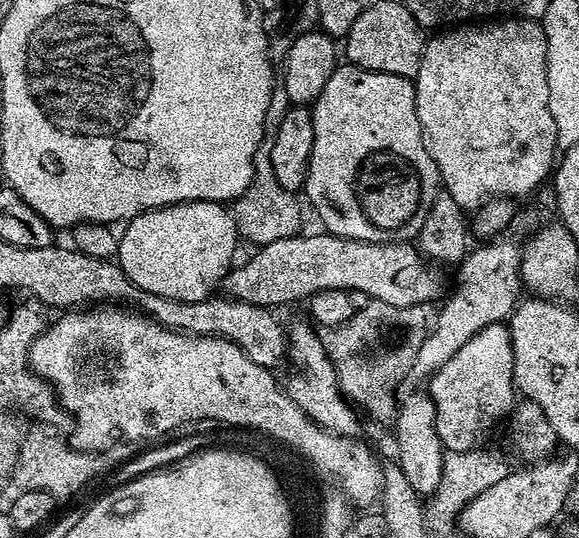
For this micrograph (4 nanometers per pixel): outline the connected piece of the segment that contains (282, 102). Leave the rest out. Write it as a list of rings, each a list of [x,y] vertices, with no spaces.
[[[281,82],[275,83],[272,90],[272,102],[268,102],[268,114],[264,114],[264,134],[260,146],[254,155],[254,180],[243,196],[232,204],[232,215],[238,227],[239,237],[243,241],[251,240],[254,246],[268,242],[283,240],[289,236],[299,235],[302,228],[302,208],[298,205],[299,197],[293,192],[284,190],[280,182],[276,182],[276,174],[272,174],[272,142],[276,138],[276,130],[280,130],[280,122],[284,122],[284,114],[291,107],[288,90],[284,90]]]

